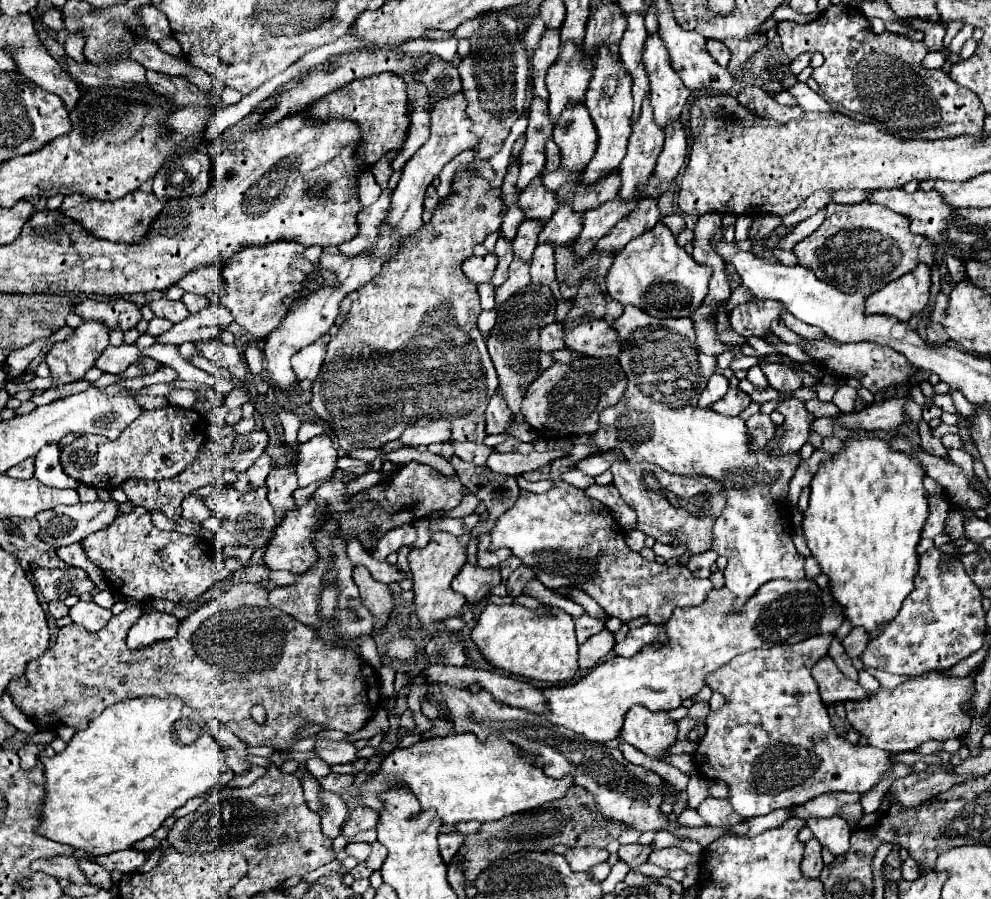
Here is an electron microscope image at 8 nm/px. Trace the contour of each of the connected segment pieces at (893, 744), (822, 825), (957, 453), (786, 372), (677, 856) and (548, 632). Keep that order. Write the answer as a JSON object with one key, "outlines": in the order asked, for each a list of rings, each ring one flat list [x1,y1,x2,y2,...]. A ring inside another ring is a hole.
{"outlines":[[[925,672,921,676,911,676,907,682,899,684,897,688,879,688,877,692,869,694,867,700,847,700,847,720,855,730,869,738,869,744,887,752,909,752,915,750,925,740,947,740,959,738,971,726,973,712,965,710,965,704,971,700,975,692,975,680,971,676,965,678,951,678,945,672]],[[809,818,807,826,811,828,813,836,821,842,821,846,827,846,835,856,847,852,851,832,843,818]],[[947,449,949,458,962,468,967,478,970,480,974,475,973,458,965,451,962,454,961,450]],[[762,362,760,367,765,372,771,388,777,388,779,392,791,392,795,388,801,388,801,378,793,374,793,368,772,362]],[[663,848,663,850,655,850,651,856,649,856,649,862,651,864,657,864,661,868,667,868,667,870,677,870,677,868,687,868,689,864,697,862,699,856,697,854,689,854,685,852,683,848]],[[487,604,477,626,471,630,471,638,493,666,517,676,555,684,571,680,577,672,579,644,575,626,573,618,561,608,541,606,531,610,521,604]]]}

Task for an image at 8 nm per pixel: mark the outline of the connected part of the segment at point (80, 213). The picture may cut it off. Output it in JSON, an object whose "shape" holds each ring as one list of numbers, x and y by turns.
{"shape":[[135,190,119,200,107,202,107,200,93,200,83,194,69,194,65,196,61,210,65,216,79,220,91,234,111,240,111,242,123,242,123,244,139,244,147,234,153,224,153,220,159,216,163,206,167,204,165,198,157,198,153,192,143,192]]}

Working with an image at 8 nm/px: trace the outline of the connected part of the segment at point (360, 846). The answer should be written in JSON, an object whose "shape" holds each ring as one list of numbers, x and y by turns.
{"shape":[[355,842,355,844,347,844,345,846,347,854,357,858,357,862,365,862,367,856,371,854,371,844,363,844,363,842]]}

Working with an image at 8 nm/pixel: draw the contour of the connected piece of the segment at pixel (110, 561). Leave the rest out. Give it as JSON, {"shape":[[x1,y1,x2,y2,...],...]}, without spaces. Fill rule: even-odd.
{"shape":[[135,508,131,514,121,514,111,528,99,530,83,540,85,552,91,562,95,562,105,578,113,584,115,590,119,590,123,596,133,600,151,600,151,598,167,598,173,602,193,602,197,600,205,590,209,590,219,580,225,580,231,576,231,570,225,568,223,556,213,554,211,546,203,544,197,536,187,536,181,532,163,532,153,526,151,514,145,508]]}

